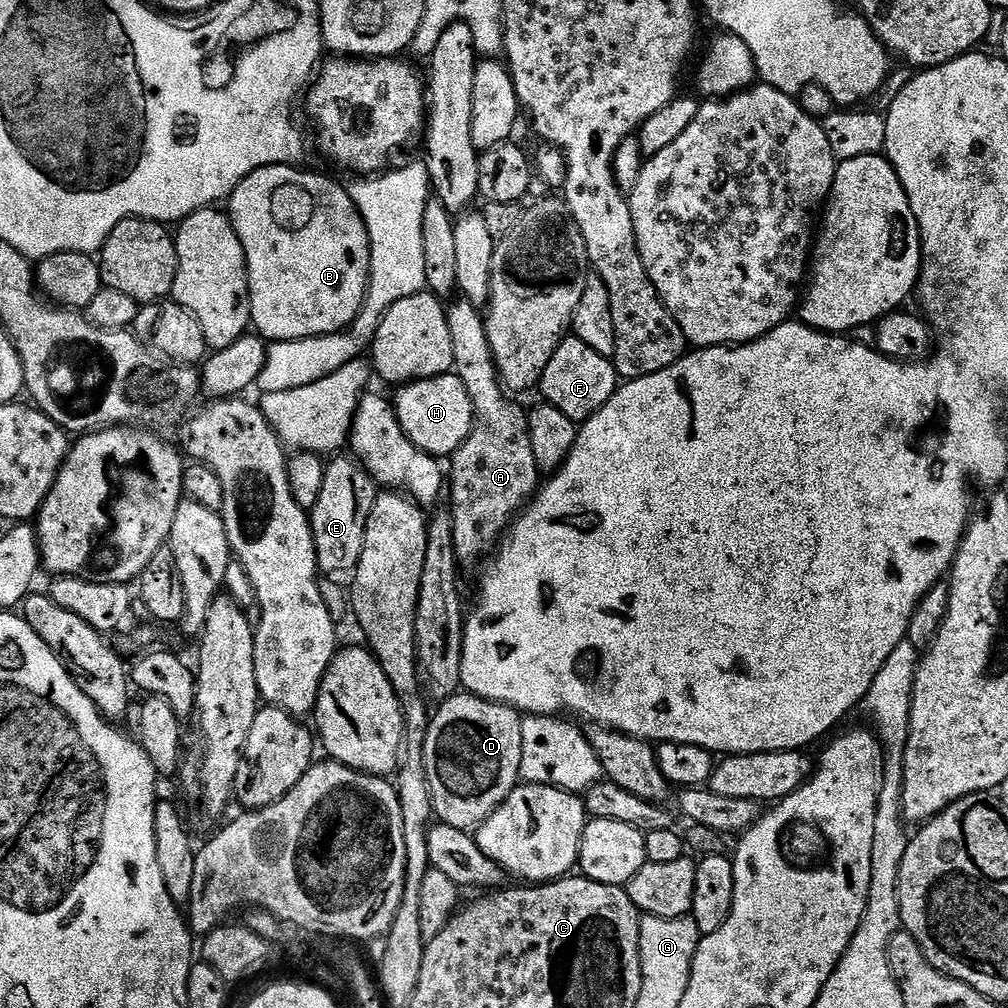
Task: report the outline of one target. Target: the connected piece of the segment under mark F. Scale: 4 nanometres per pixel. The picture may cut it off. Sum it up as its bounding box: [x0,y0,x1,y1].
[538,338,618,422]

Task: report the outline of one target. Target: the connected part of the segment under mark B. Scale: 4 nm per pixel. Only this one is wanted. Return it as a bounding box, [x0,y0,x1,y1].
[226,164,370,342]

